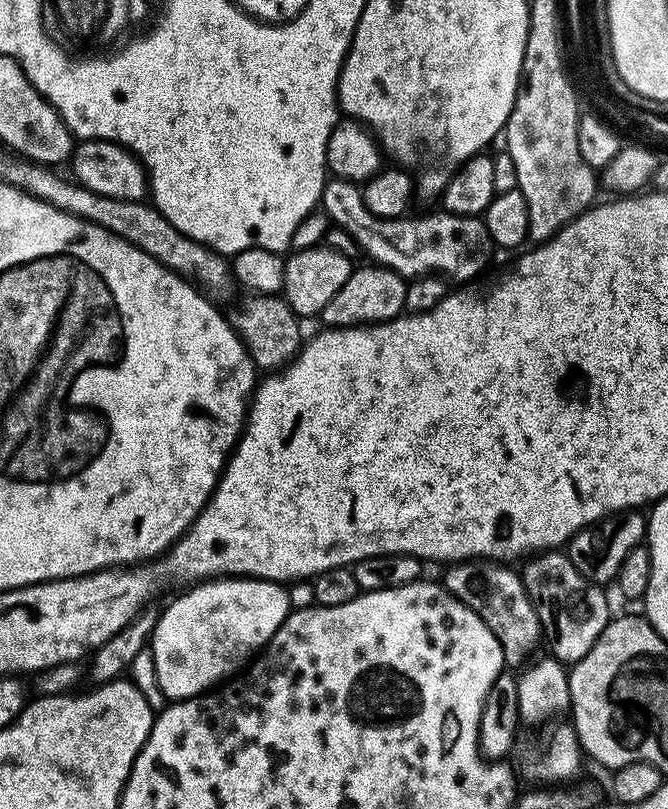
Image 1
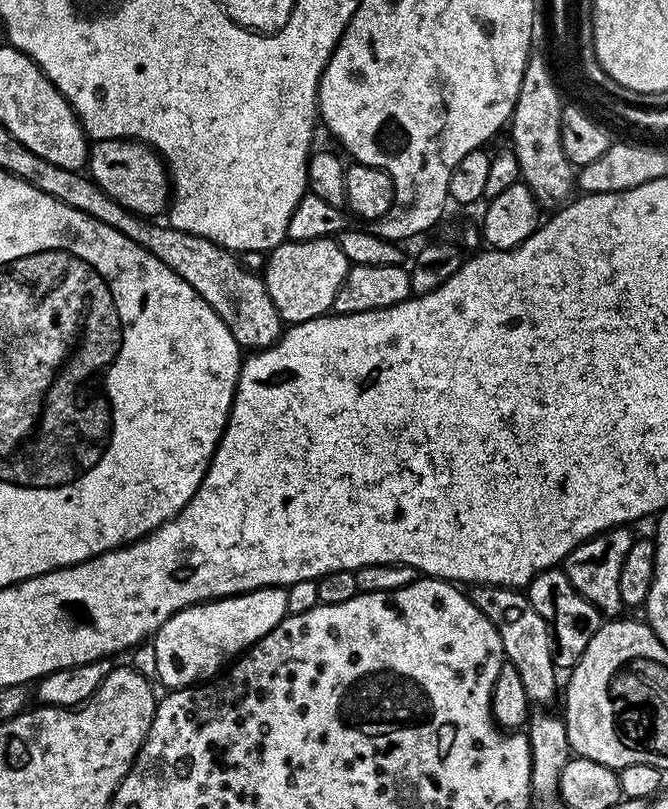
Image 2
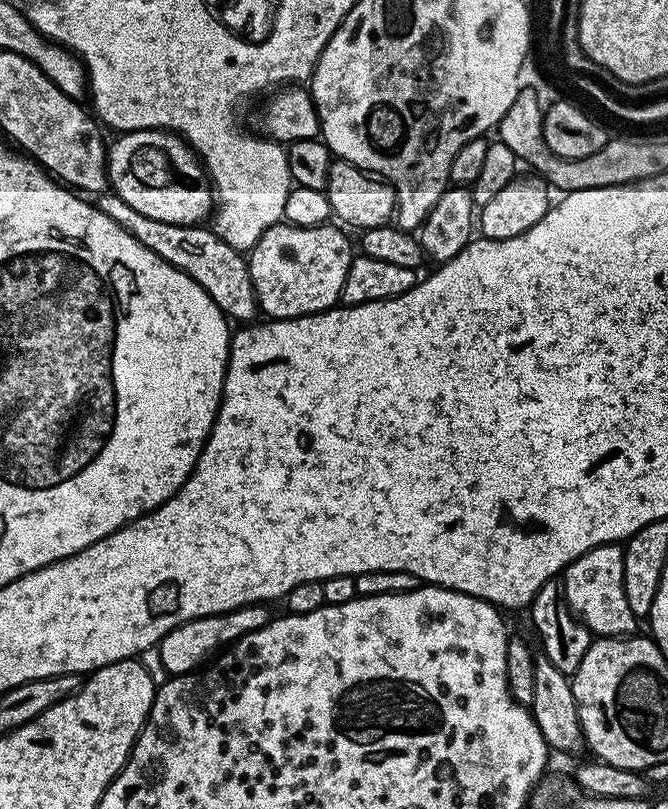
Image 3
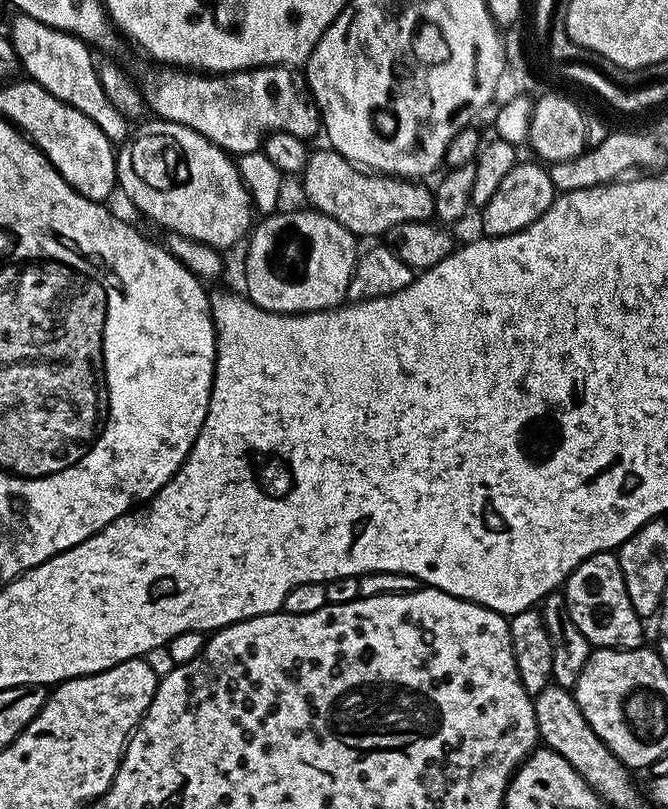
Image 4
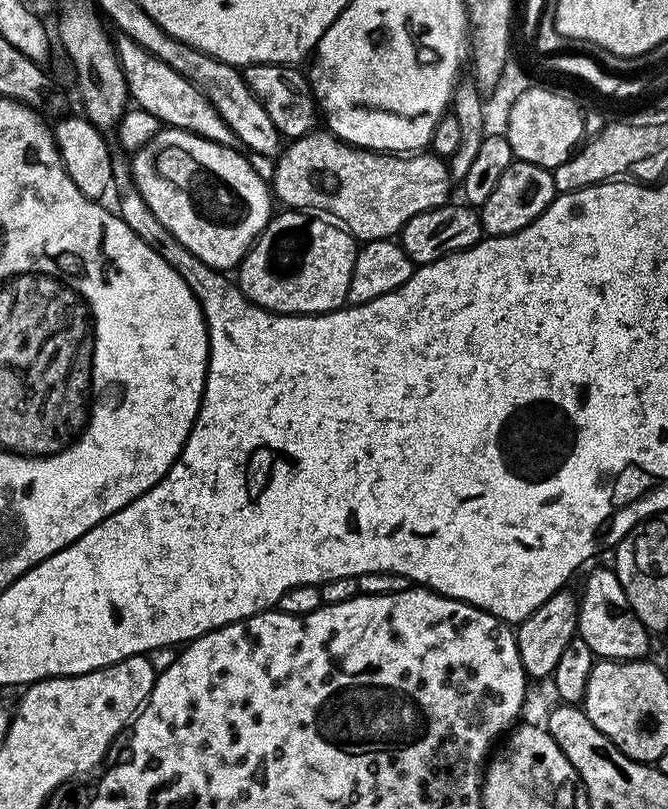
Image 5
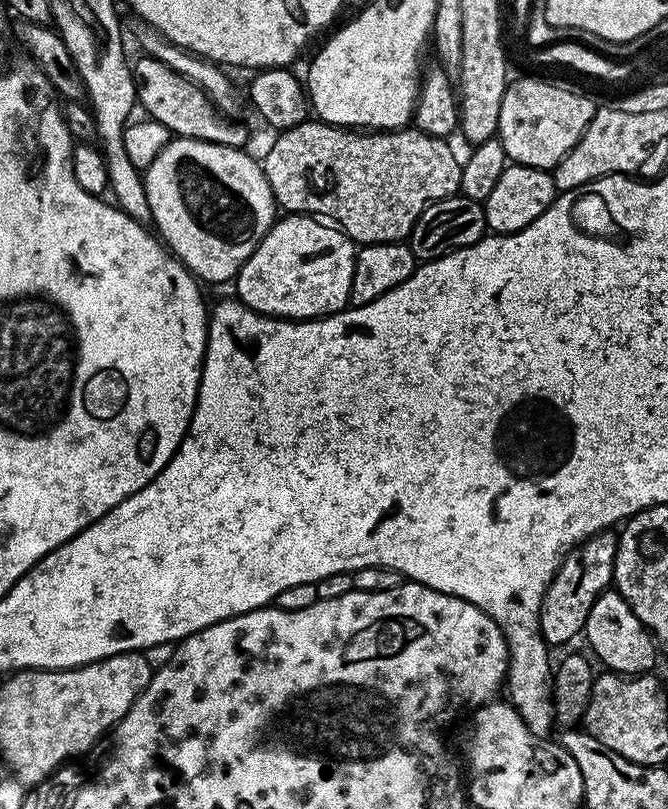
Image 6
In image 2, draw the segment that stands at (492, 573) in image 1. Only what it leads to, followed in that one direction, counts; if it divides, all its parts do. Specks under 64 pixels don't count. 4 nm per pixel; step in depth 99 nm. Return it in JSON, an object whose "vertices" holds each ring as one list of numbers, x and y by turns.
{"vertices":[[477,584,471,589,470,595,474,606,478,606,478,610,482,610,486,618,490,618,494,630,498,630,504,647,504,659,514,666,514,670,518,670,529,701,533,705,548,706,548,703,558,696,558,688,556,692,558,669,550,650,550,630,546,630,542,614,534,610,534,606,523,591,514,588]]}

